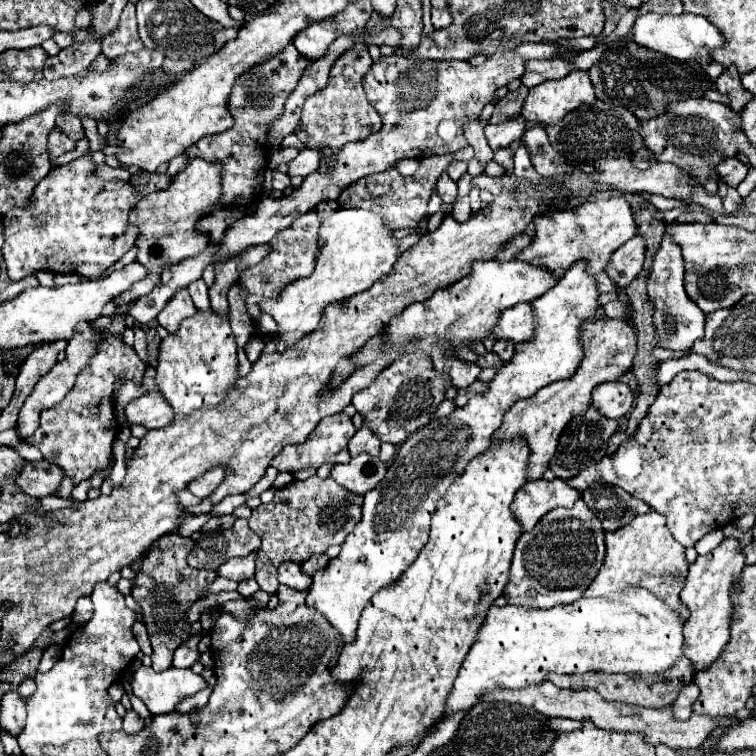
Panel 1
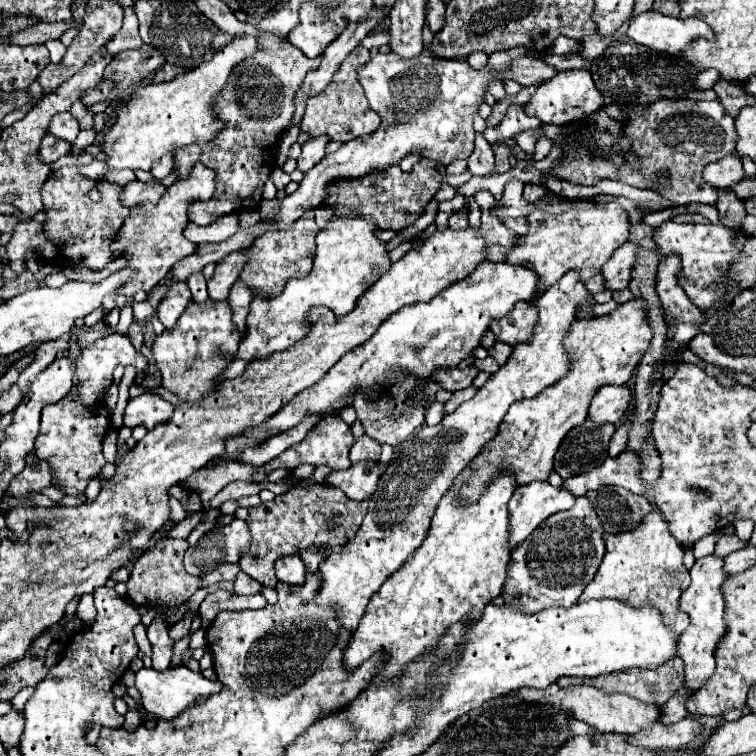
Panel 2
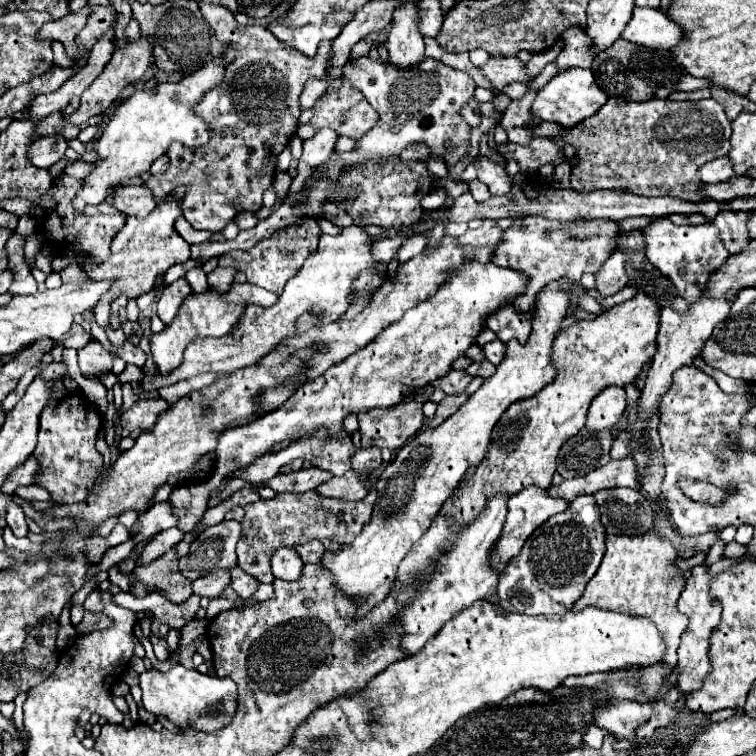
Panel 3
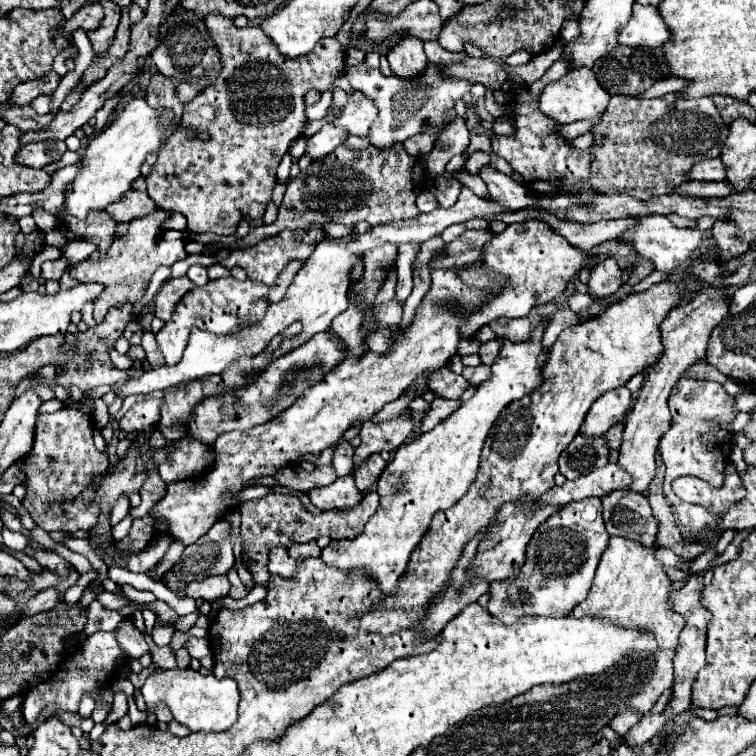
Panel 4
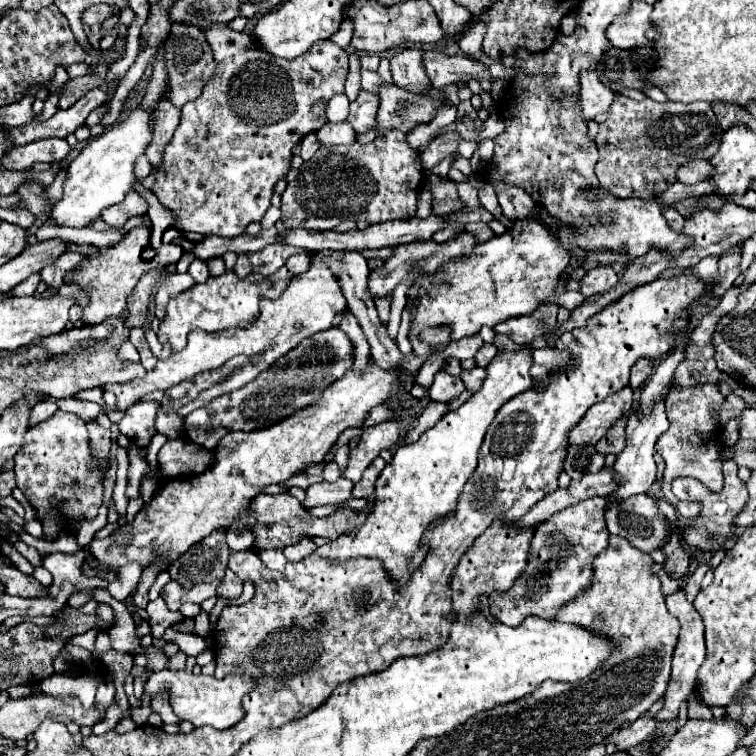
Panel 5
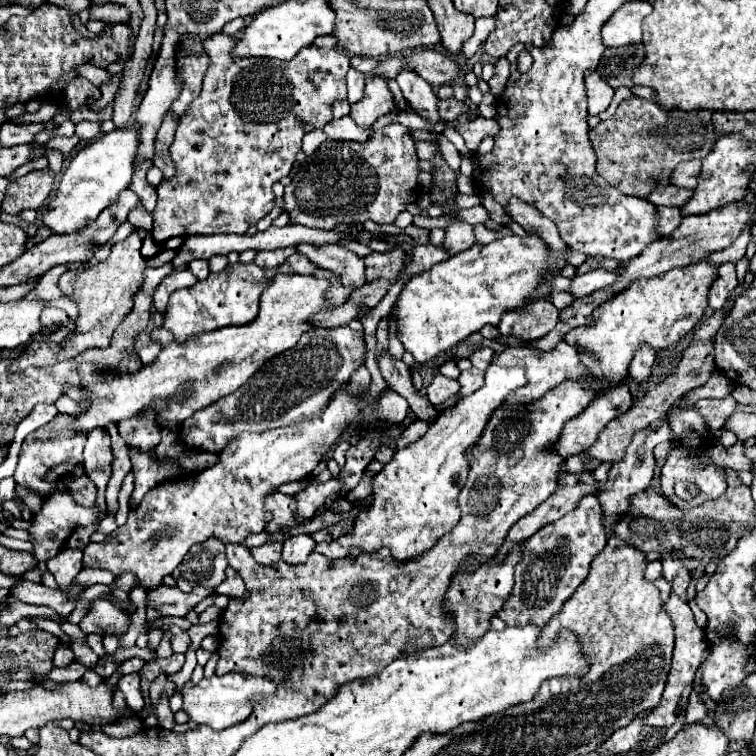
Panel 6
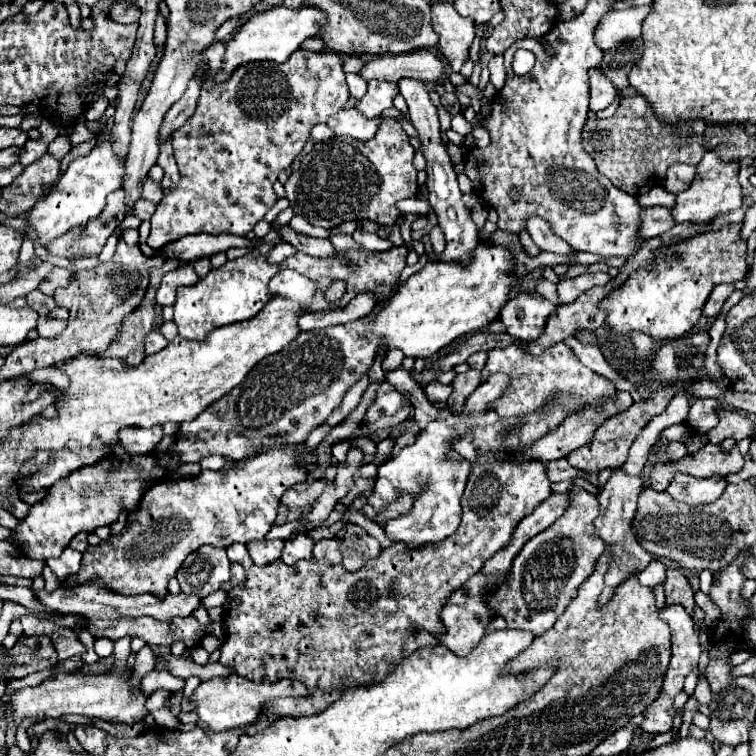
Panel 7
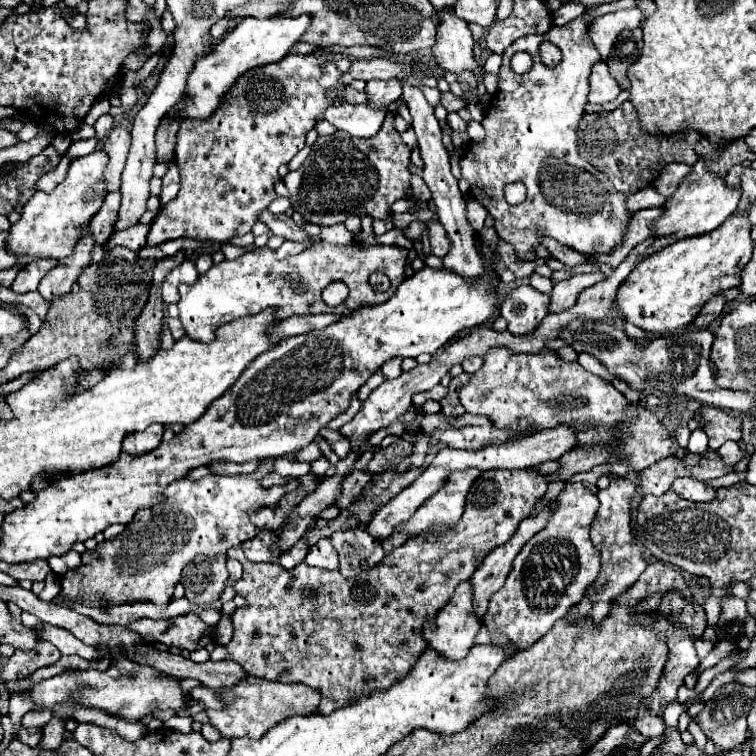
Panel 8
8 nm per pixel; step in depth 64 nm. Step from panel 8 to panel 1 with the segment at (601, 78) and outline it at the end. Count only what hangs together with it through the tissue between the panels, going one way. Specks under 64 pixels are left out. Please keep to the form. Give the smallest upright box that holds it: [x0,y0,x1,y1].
[522,70,596,124]

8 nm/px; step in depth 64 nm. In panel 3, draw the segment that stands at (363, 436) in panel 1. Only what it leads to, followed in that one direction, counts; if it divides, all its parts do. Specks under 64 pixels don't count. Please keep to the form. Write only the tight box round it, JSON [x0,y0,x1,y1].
[352,448,382,474]

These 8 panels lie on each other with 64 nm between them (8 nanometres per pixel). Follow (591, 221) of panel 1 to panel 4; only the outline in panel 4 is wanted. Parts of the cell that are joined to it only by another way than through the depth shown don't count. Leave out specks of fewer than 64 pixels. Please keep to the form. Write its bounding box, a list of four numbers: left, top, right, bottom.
[460,220,598,338]

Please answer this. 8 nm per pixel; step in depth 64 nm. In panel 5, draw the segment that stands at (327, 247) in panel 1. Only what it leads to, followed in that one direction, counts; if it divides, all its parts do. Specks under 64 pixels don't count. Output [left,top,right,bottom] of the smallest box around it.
[100,250,346,418]

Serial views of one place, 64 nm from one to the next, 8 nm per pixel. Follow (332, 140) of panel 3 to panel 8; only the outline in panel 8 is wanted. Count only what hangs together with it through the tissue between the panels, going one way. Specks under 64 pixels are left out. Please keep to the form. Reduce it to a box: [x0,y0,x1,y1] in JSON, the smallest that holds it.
[320,102,390,138]

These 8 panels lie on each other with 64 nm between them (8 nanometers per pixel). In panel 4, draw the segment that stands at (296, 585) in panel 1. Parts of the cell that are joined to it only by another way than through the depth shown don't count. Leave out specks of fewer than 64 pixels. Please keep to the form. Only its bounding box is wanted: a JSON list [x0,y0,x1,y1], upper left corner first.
[268,550,298,578]

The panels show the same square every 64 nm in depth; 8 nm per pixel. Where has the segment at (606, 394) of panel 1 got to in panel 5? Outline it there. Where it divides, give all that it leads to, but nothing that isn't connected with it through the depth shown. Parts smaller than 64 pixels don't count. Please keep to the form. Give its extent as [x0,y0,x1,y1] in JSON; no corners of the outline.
[568,386,632,446]

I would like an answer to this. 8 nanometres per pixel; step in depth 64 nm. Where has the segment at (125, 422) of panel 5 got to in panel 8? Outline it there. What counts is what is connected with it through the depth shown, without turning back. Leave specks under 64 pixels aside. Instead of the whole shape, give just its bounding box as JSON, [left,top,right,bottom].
[124,424,164,456]

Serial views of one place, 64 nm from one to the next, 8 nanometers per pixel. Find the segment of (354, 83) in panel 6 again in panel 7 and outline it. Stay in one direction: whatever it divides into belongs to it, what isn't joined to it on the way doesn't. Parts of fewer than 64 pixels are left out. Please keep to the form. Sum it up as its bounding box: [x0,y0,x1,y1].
[346,73,367,100]

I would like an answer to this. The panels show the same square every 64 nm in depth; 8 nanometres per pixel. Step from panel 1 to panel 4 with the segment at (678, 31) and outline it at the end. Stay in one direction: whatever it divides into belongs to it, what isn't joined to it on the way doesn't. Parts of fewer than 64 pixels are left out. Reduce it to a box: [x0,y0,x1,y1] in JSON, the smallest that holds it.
[618,2,668,48]

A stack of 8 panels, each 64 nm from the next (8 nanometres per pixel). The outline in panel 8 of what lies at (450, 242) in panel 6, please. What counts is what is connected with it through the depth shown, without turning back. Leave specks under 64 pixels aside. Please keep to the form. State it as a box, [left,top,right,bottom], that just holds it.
[404,82,484,280]

